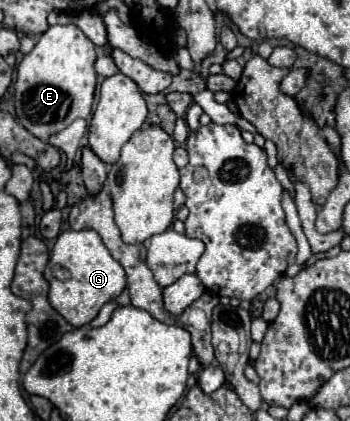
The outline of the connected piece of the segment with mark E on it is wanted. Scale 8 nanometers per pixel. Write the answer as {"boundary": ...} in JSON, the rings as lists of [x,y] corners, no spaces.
{"boundary":[[[52,25],[18,65],[16,117],[38,139],[48,141],[74,119],[86,119],[96,91],[96,45],[76,25]]]}

